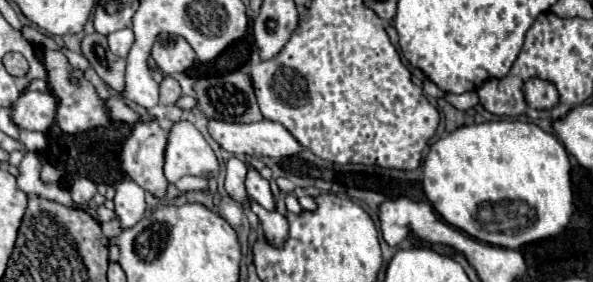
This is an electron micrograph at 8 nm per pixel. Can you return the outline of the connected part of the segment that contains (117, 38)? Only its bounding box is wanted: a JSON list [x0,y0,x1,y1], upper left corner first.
[108,29,134,57]

